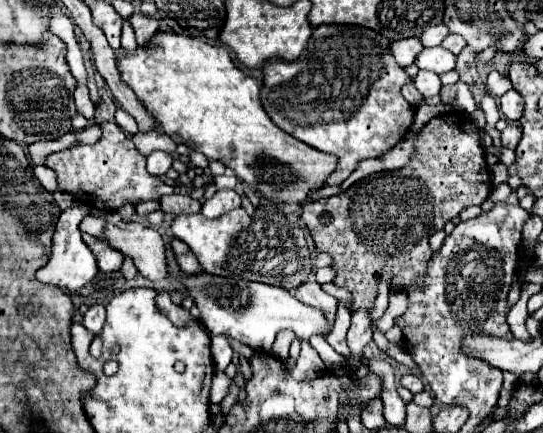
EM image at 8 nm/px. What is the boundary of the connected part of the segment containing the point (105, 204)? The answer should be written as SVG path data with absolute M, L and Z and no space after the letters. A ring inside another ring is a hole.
M103 121L99 123L103 131L103 137L93 143L77 143L65 151L51 153L45 159L45 165L51 167L57 173L57 185L59 191L71 193L71 195L89 195L89 199L97 201L97 209L101 211L115 211L123 207L125 203L139 203L149 199L161 199L163 195L171 195L173 187L163 183L159 177L151 175L145 169L147 157L143 157L133 141L121 131L117 123Z

